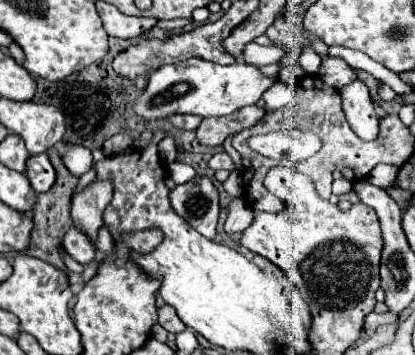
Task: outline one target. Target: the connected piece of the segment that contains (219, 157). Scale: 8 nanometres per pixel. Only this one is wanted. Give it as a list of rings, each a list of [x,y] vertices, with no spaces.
[[[218,152],[218,154],[214,154],[212,158],[210,158],[210,168],[214,168],[214,170],[220,170],[220,168],[226,168],[226,170],[234,170],[234,162],[232,162],[232,158],[226,154],[226,152]]]

